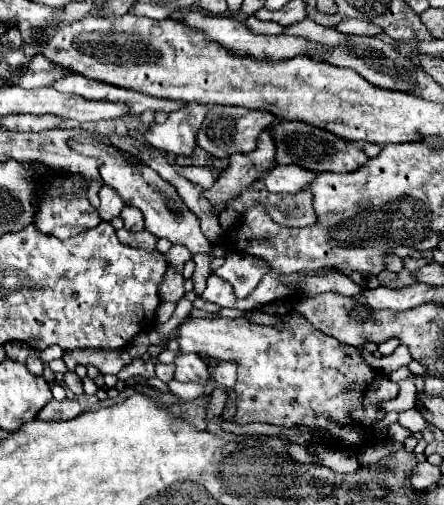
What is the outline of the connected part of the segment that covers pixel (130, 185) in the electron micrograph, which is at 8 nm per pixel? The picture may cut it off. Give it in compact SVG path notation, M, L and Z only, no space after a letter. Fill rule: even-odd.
M90 139L88 141L72 141L72 145L74 145L76 151L82 151L82 153L88 151L88 155L100 157L100 161L102 161L102 167L100 167L102 181L106 185L114 187L124 201L130 201L134 207L138 207L144 213L146 231L154 233L158 239L168 239L174 245L184 245L192 255L196 255L196 253L204 253L204 255L212 253L214 243L210 243L202 235L200 221L196 219L196 215L188 211L188 207L178 197L176 189L168 181L164 181L154 169L150 169L144 163L134 163L134 161L128 163L122 157L122 153L112 145L94 143Z

